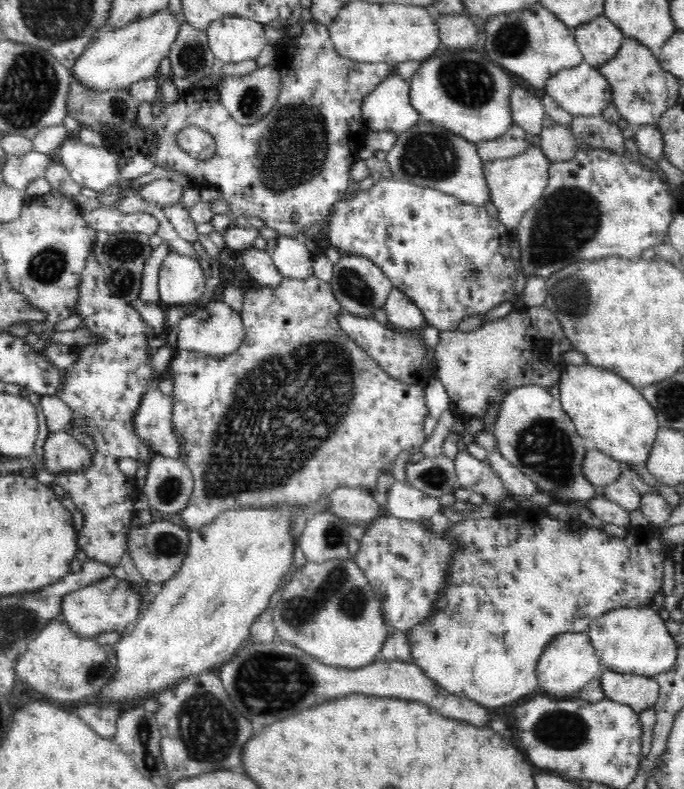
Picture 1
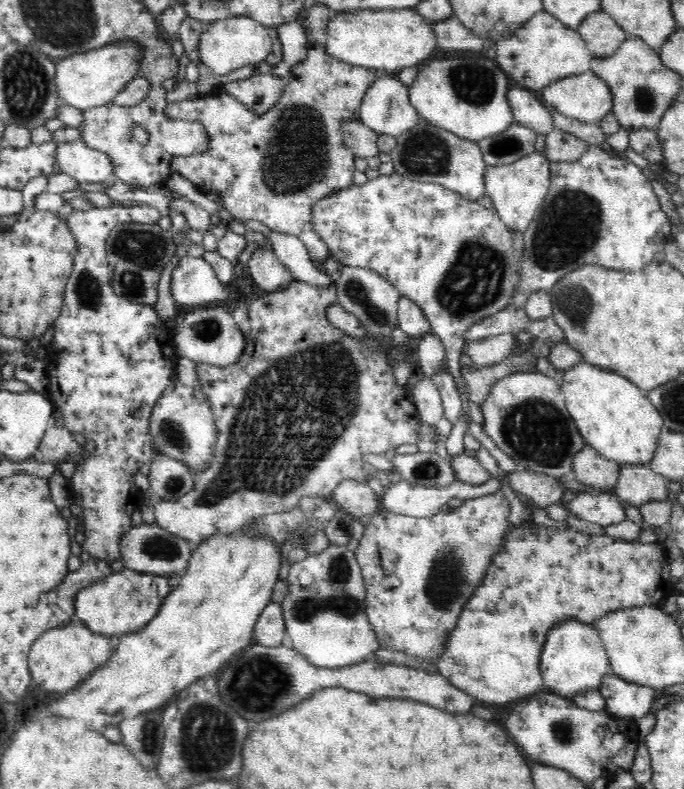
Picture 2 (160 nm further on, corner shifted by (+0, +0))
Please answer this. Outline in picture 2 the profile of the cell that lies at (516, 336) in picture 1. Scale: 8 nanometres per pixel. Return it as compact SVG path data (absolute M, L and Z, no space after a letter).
M500 333L499 335L490 335L483 339L466 342L460 350L462 369L464 366L480 368L485 365L495 365L510 356L514 345L516 345L514 333Z

